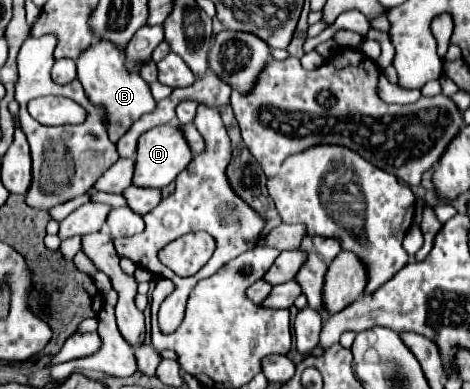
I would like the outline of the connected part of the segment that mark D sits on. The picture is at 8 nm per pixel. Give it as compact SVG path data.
M159 125L149 131L145 131L139 137L137 143L137 159L135 159L135 173L133 173L133 185L137 187L151 187L151 189L163 189L175 177L181 173L183 165L191 161L191 151L187 141L183 139L181 131L175 125Z

